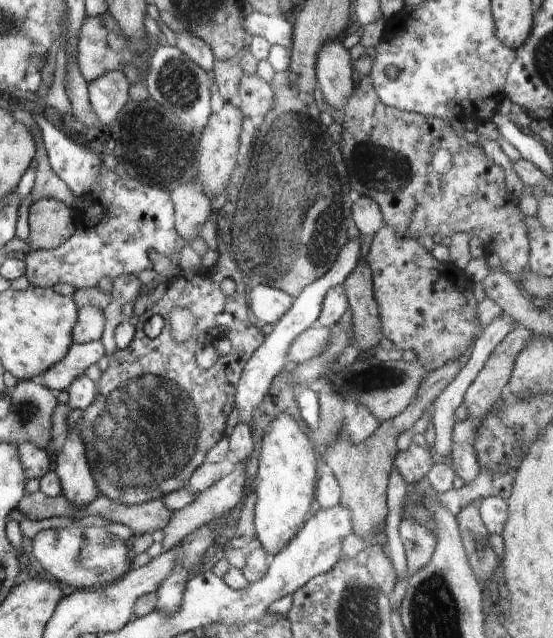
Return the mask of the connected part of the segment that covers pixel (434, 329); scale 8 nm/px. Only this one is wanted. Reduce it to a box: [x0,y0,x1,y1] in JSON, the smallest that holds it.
[364,224,481,370]

